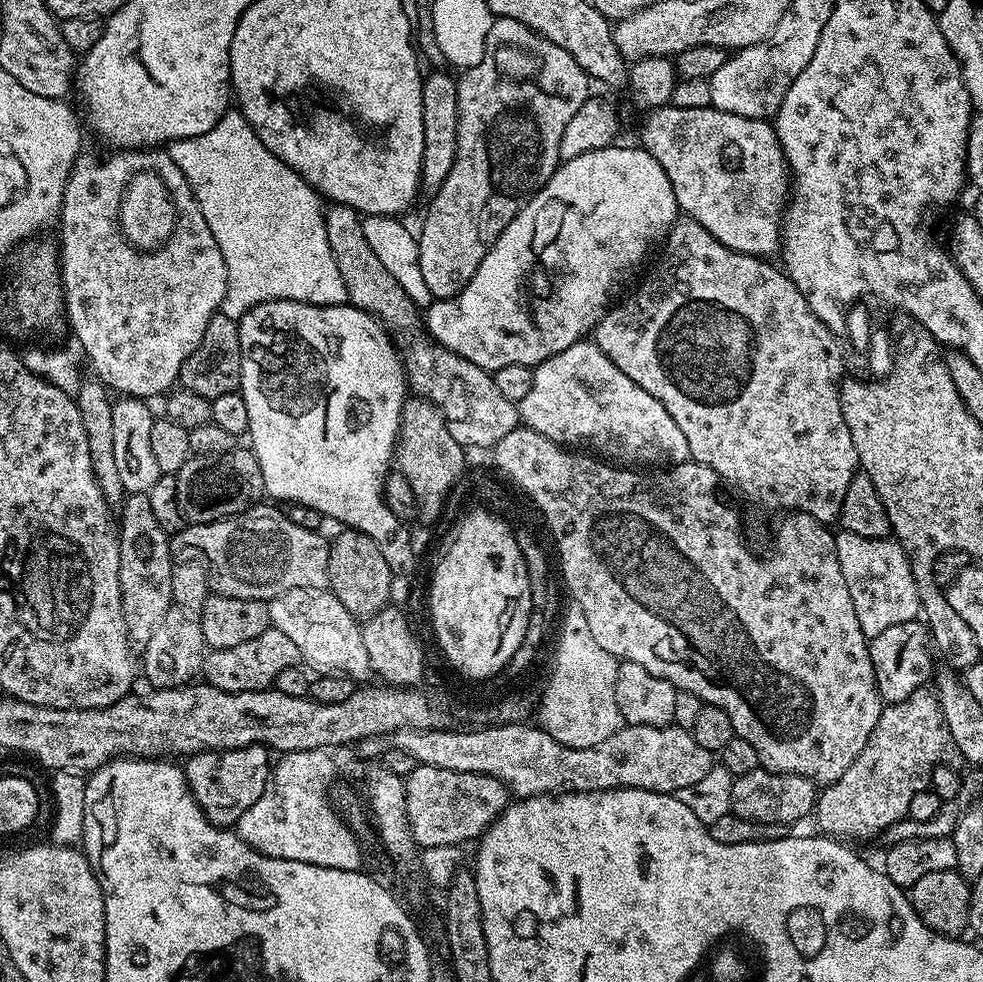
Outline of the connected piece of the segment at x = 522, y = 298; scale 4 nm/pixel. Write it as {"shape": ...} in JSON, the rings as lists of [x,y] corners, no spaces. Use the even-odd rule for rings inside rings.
{"shape":[[[620,147],[590,150],[586,154],[578,154],[578,158],[563,161],[556,169],[556,173],[546,182],[546,186],[542,186],[542,190],[538,190],[538,194],[532,197],[532,201],[513,218],[510,226],[506,226],[506,230],[502,230],[502,234],[496,239],[494,246],[490,246],[486,258],[482,258],[482,266],[478,266],[478,270],[474,270],[474,278],[470,278],[470,282],[466,282],[463,290],[456,296],[451,296],[449,300],[433,299],[432,303],[427,305],[422,316],[422,324],[428,335],[437,344],[466,358],[466,362],[474,362],[474,366],[482,366],[493,373],[502,366],[532,368],[554,354],[562,354],[562,350],[574,346],[578,341],[585,339],[586,334],[595,329],[598,321],[612,307],[614,303],[612,295],[623,286],[624,279],[643,262],[648,247],[656,243],[659,245],[678,219],[674,190],[670,186],[670,178],[666,178],[666,170],[662,170],[662,166],[658,166],[656,159],[649,152],[645,152],[643,147]]]}

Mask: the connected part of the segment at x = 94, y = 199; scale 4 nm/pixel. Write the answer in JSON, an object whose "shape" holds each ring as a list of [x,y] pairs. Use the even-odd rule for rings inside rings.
{"shape":[[[116,150],[108,155],[112,156],[77,156],[60,204],[58,251],[66,324],[72,327],[74,339],[82,342],[87,363],[92,363],[95,379],[101,380],[105,388],[128,398],[163,397],[179,381],[186,358],[198,350],[210,318],[220,312],[226,298],[226,262],[214,234],[210,234],[210,226],[206,226],[206,218],[202,218],[192,188],[167,150]],[[146,167],[157,168],[178,213],[172,236],[155,250],[133,247],[120,228],[123,186],[136,168]]]}

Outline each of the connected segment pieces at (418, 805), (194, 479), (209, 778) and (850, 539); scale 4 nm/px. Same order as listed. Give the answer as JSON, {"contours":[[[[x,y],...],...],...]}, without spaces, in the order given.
{"contours":[[[[417,764],[413,772],[404,777],[406,786],[406,818],[410,822],[410,834],[421,849],[430,846],[463,845],[463,840],[479,841],[484,831],[494,823],[510,803],[510,790],[498,778],[477,772],[442,770],[442,766]]],[[[237,446],[221,456],[189,456],[186,466],[174,473],[178,482],[178,510],[185,521],[191,524],[212,523],[238,515],[252,505],[259,505],[265,499],[262,466],[258,466],[258,458],[252,453],[251,447]]],[[[251,744],[245,748],[228,748],[224,752],[194,752],[187,757],[183,765],[184,776],[188,780],[190,790],[198,802],[198,806],[204,811],[204,819],[216,824],[219,828],[231,829],[262,798],[262,790],[266,790],[268,773],[270,771],[269,749],[262,744]]],[[[843,530],[837,531],[835,538],[838,566],[842,566],[842,578],[846,578],[846,590],[850,590],[854,614],[858,614],[858,626],[862,626],[864,636],[877,636],[889,626],[910,622],[921,615],[912,562],[900,543],[892,538],[862,538],[862,534],[850,534]]]]}

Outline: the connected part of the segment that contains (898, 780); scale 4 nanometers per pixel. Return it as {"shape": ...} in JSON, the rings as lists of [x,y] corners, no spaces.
{"shape":[[[922,687],[902,702],[884,704],[866,746],[862,746],[862,754],[850,762],[846,774],[842,774],[838,782],[827,785],[817,795],[814,821],[820,827],[819,831],[829,838],[847,838],[849,841],[879,837],[891,824],[907,817],[914,794],[929,787],[932,771],[945,759],[944,751],[949,751],[949,748],[948,727],[944,725],[944,715],[935,691]]]}

